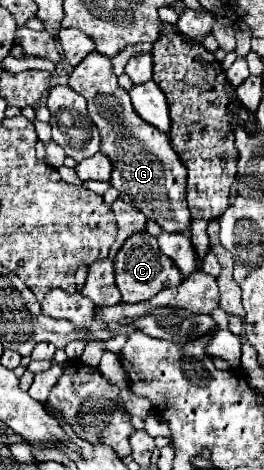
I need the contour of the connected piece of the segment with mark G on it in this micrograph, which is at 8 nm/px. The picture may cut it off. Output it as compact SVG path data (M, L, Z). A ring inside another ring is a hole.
M98 52L88 54L88 58L74 68L68 84L88 102L88 116L102 138L100 152L112 160L110 184L120 192L120 198L144 212L146 218L156 220L160 228L168 232L188 230L190 210L186 206L186 168L172 150L168 134L136 114L128 92L118 86L110 58Z

